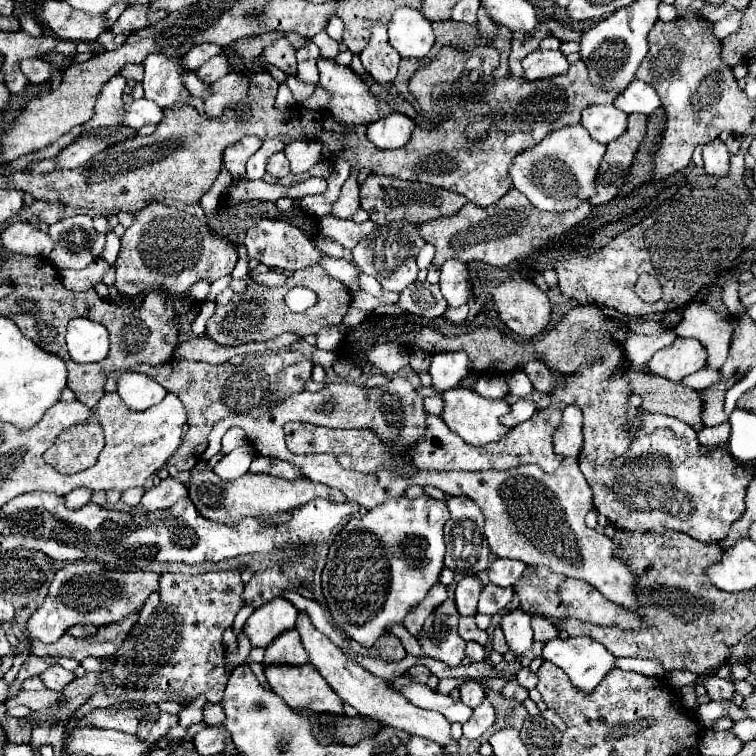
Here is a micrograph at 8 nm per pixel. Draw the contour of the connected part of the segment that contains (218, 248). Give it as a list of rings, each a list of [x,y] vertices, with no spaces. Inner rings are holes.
[[[152,203],[134,215],[132,227],[120,239],[122,247],[116,267],[116,289],[136,297],[146,291],[166,291],[170,295],[186,293],[196,281],[216,281],[232,273],[238,253],[236,247],[210,235],[200,219],[164,203]]]

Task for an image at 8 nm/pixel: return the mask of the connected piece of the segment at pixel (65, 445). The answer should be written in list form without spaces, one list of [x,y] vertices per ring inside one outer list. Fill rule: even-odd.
[[[90,417],[86,423],[60,433],[58,443],[44,453],[44,461],[60,473],[78,473],[96,463],[102,447],[102,427],[98,425],[96,417]]]

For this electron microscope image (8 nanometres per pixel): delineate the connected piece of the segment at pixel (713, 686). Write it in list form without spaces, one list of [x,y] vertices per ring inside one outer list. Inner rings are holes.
[[[708,677],[704,681],[706,689],[708,689],[708,695],[710,699],[716,699],[716,701],[732,701],[736,689],[734,689],[734,683],[728,681],[728,679],[720,679],[720,677]]]

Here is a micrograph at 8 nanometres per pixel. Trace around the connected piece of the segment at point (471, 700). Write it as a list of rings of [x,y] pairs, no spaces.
[[[466,681],[462,687],[460,687],[460,695],[462,695],[462,701],[468,705],[468,707],[478,707],[484,699],[486,699],[486,689],[478,683],[478,681]]]

